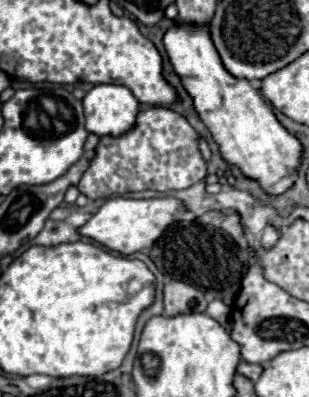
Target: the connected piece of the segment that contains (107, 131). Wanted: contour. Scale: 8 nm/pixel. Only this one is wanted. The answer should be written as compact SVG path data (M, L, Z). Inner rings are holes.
M94 85L82 99L86 129L96 135L122 135L140 111L138 99L124 85Z

